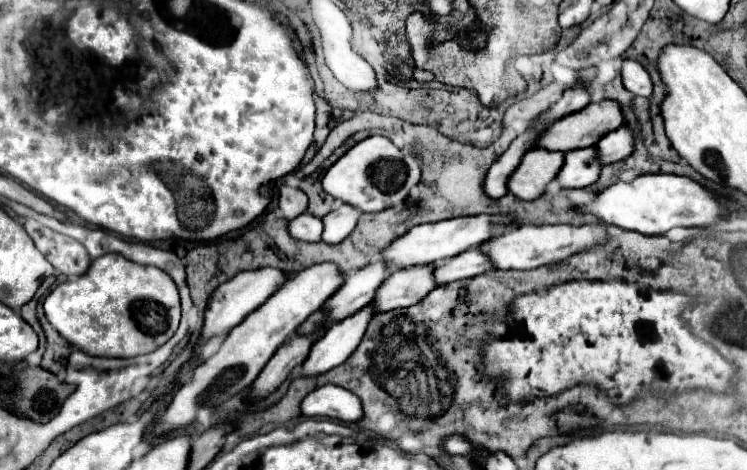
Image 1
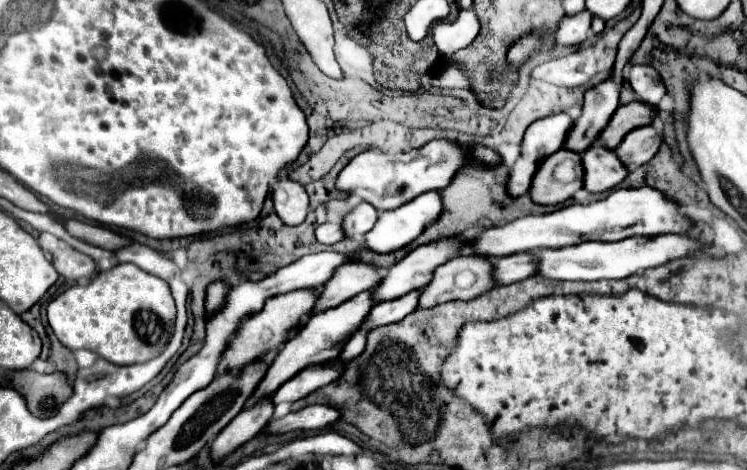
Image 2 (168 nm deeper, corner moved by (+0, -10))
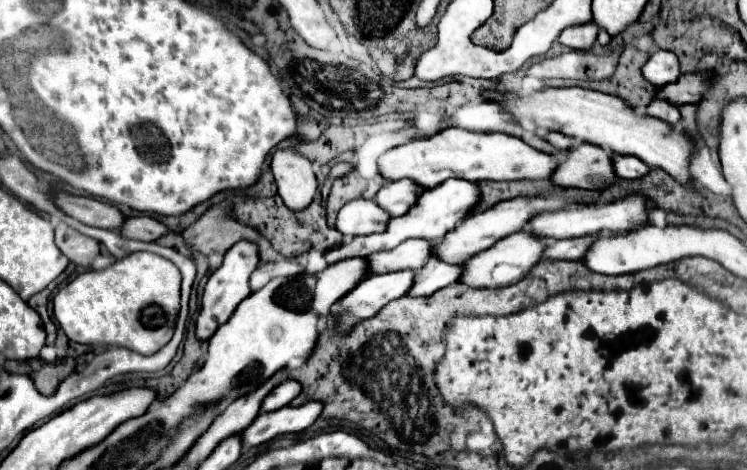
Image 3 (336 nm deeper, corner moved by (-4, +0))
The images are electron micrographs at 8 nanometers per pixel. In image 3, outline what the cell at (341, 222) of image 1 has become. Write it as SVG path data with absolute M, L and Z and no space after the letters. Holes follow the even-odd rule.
M396 180L382 186L382 190L376 196L376 202L384 210L390 210L390 214L402 216L416 204L416 200L424 194L424 190L426 188L418 186L414 180Z

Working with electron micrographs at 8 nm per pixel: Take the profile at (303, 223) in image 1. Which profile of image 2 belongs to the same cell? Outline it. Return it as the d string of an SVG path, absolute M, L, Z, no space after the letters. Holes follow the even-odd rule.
M320 224L318 228L316 228L316 232L314 232L314 236L316 236L316 240L320 242L320 244L326 244L326 246L330 246L330 244L336 244L338 240L342 240L344 236L342 236L342 226L340 224Z

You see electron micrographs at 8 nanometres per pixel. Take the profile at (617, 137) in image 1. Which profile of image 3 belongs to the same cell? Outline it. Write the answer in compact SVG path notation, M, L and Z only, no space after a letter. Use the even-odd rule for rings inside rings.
M654 100L648 108L646 108L646 114L648 116L654 116L654 118L660 118L660 120L666 120L670 122L672 126L680 120L680 110L676 104L668 102L668 100Z

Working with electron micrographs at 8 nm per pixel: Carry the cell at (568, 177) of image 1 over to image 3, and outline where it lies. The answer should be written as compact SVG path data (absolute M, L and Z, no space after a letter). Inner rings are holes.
M614 156L614 172L620 178L636 180L650 174L650 166L646 166L642 160L634 156Z

